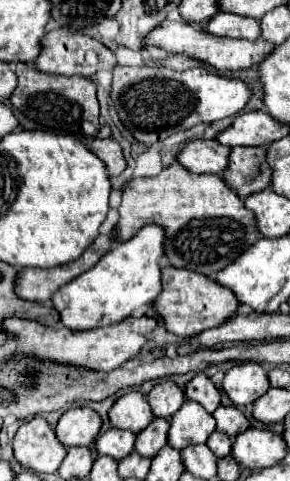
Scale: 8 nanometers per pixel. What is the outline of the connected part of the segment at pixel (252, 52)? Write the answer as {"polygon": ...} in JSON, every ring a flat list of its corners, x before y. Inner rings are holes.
{"polygon":[[166,19,162,25,158,25,144,41,144,45,156,45,168,53,186,53,188,57,200,59,204,63,210,63,212,67,226,71,226,69,246,69,250,65,262,63,264,55,274,51,274,45,258,39,258,41,246,41,246,39,226,39,226,37,214,37,206,31,202,31,196,25,186,25,184,21,172,21]]}

